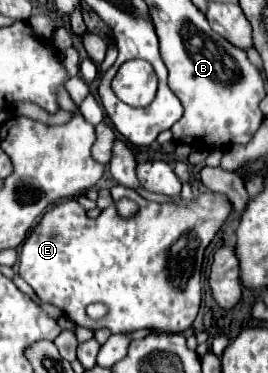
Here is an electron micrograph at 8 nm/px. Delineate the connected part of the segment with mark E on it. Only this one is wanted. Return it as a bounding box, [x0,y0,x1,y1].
[18,186,232,334]

